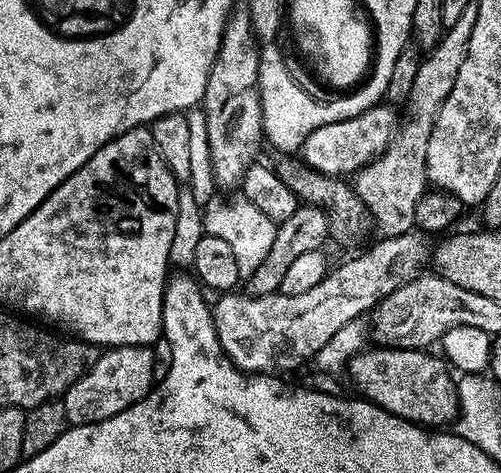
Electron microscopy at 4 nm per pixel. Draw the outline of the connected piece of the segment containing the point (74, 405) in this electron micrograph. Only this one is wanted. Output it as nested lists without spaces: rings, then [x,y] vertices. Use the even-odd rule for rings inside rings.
[[[112,346],[101,351],[94,366],[64,391],[62,403],[69,425],[102,422],[134,406],[154,387],[155,362],[153,349],[148,346]]]

